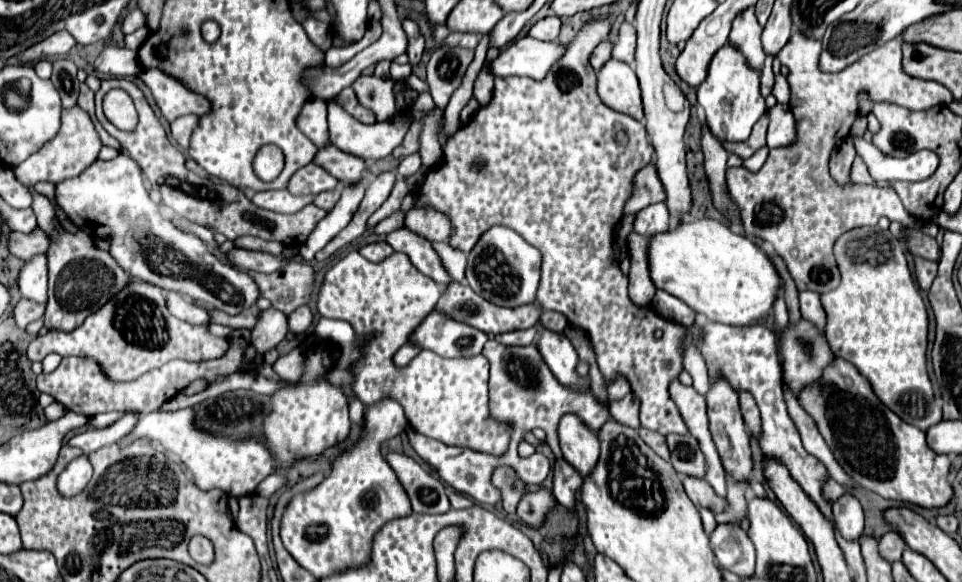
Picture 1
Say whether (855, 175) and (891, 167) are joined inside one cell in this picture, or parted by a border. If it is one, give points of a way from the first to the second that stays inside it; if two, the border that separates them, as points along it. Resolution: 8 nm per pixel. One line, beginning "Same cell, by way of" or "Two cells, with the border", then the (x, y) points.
Two cells, with the border (857, 156), (860, 156), (864, 160), (864, 163), (868, 168), (868, 173), (874, 181), (890, 182)

